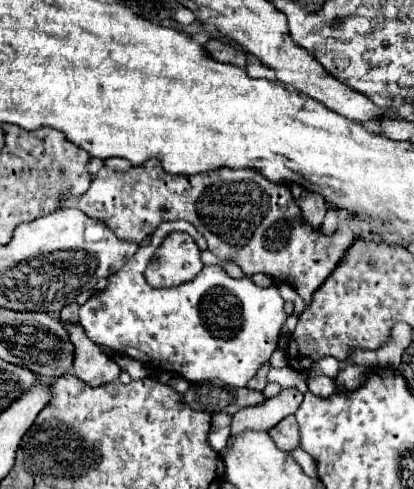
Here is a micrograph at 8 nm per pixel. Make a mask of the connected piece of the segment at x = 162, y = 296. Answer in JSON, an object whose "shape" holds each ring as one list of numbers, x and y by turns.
{"shape":[[188,221,160,223,152,233,150,243,140,245,138,251,124,263,124,267,108,275,106,289,96,291,80,307,78,323,84,327,88,339,92,339,96,345,110,347,118,353,142,361,148,367,178,373,190,383,198,383,204,379,220,379,230,387,246,387,248,381,258,373,262,363,266,363,278,347,280,327,286,321,286,313,282,309,284,299,280,297,278,285,258,287,248,275,232,279,222,269,222,265,204,265,204,269,188,283,182,283,174,289,152,289,144,279,144,269,150,261,150,255,158,249,158,243,162,243,162,239,170,235,170,231,184,231,200,245,200,249,206,249,206,243,202,243,202,235]]}

